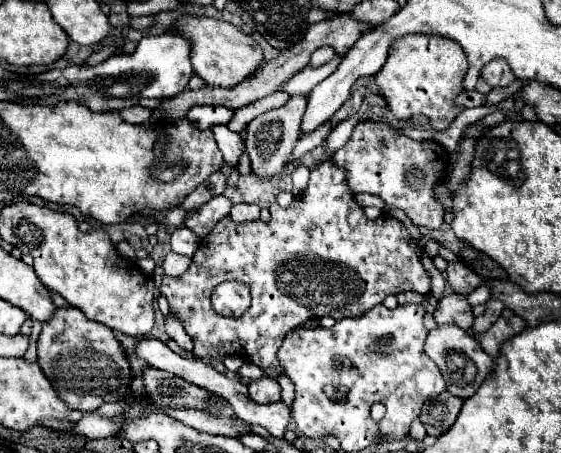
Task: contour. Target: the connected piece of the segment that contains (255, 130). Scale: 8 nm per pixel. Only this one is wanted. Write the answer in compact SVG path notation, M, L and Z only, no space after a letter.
M293 95L283 107L271 109L259 117L255 117L251 123L245 125L245 147L251 159L251 167L257 173L261 181L267 181L271 177L279 177L279 173L285 169L285 161L291 155L297 139L299 139L299 125L305 113L305 103L309 95Z

